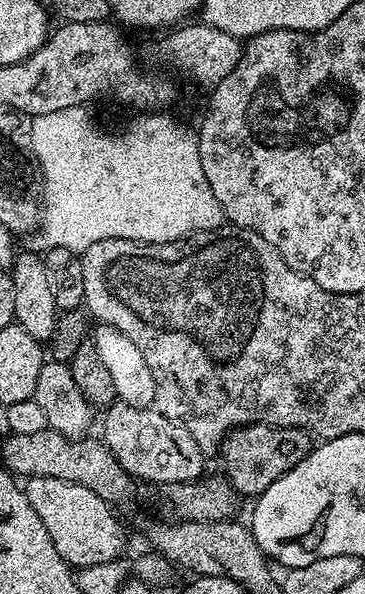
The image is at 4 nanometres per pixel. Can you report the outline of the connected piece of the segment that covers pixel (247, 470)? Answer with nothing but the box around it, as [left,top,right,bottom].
[222,425,314,499]

